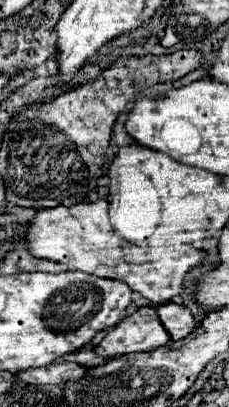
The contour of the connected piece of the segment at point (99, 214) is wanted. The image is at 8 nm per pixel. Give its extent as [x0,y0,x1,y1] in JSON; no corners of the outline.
[28,202,206,304]

